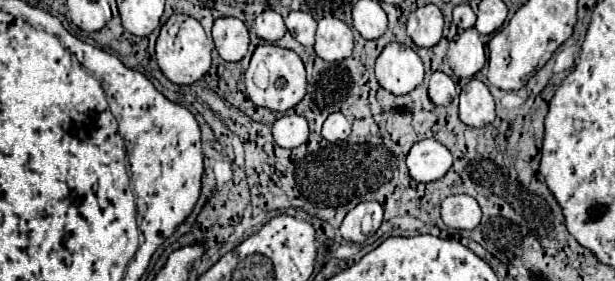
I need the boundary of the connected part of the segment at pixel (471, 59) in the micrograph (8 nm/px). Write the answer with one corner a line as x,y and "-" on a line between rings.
467,29
455,35
455,39
449,43
447,61
457,77
471,79
481,71
485,65
485,51
477,29

